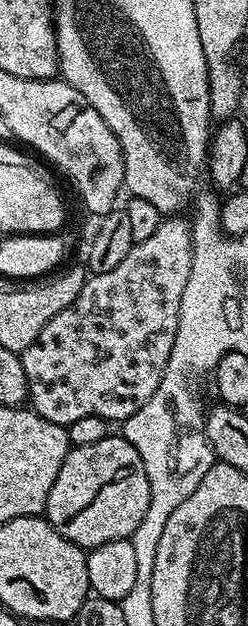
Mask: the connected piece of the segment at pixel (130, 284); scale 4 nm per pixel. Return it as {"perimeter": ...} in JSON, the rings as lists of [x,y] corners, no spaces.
{"perimeter":[[[183,216],[164,217],[157,232],[134,243],[117,268],[91,274],[77,300],[73,300],[65,312],[57,312],[57,316],[41,328],[41,336],[23,350],[21,357],[29,406],[45,420],[68,427],[73,420],[81,420],[84,416],[101,416],[108,423],[122,424],[157,392],[165,364],[169,364],[169,352],[173,352],[181,296],[191,275],[191,223],[186,217],[179,217]]]}

